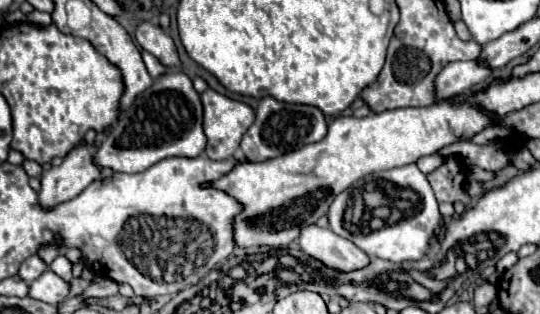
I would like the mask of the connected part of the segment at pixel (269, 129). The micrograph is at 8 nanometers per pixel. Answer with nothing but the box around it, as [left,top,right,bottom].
[241,97,327,161]

